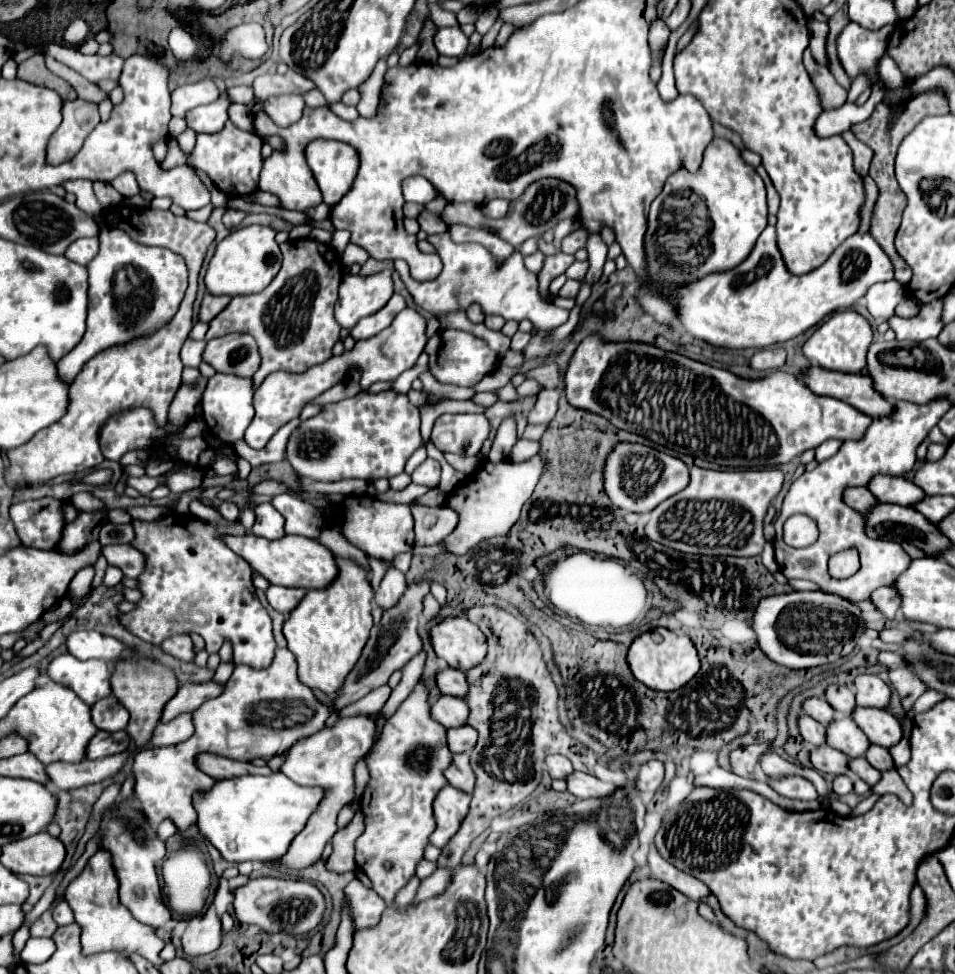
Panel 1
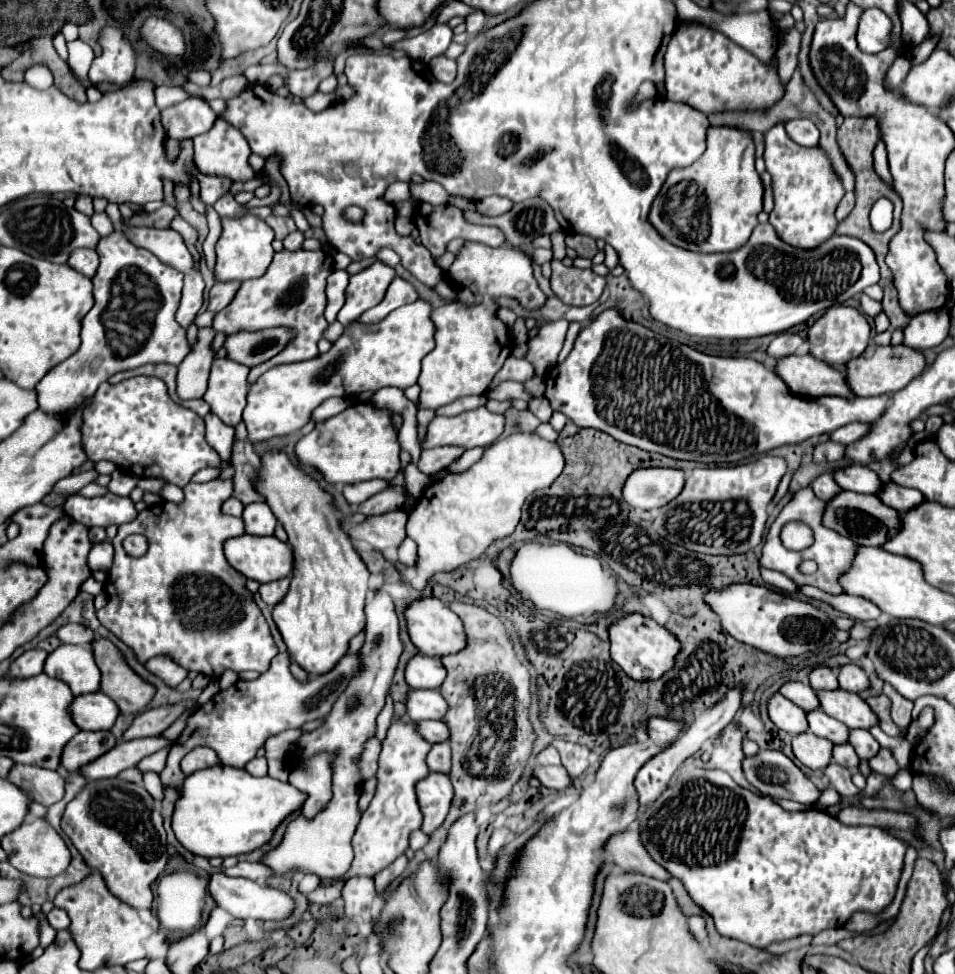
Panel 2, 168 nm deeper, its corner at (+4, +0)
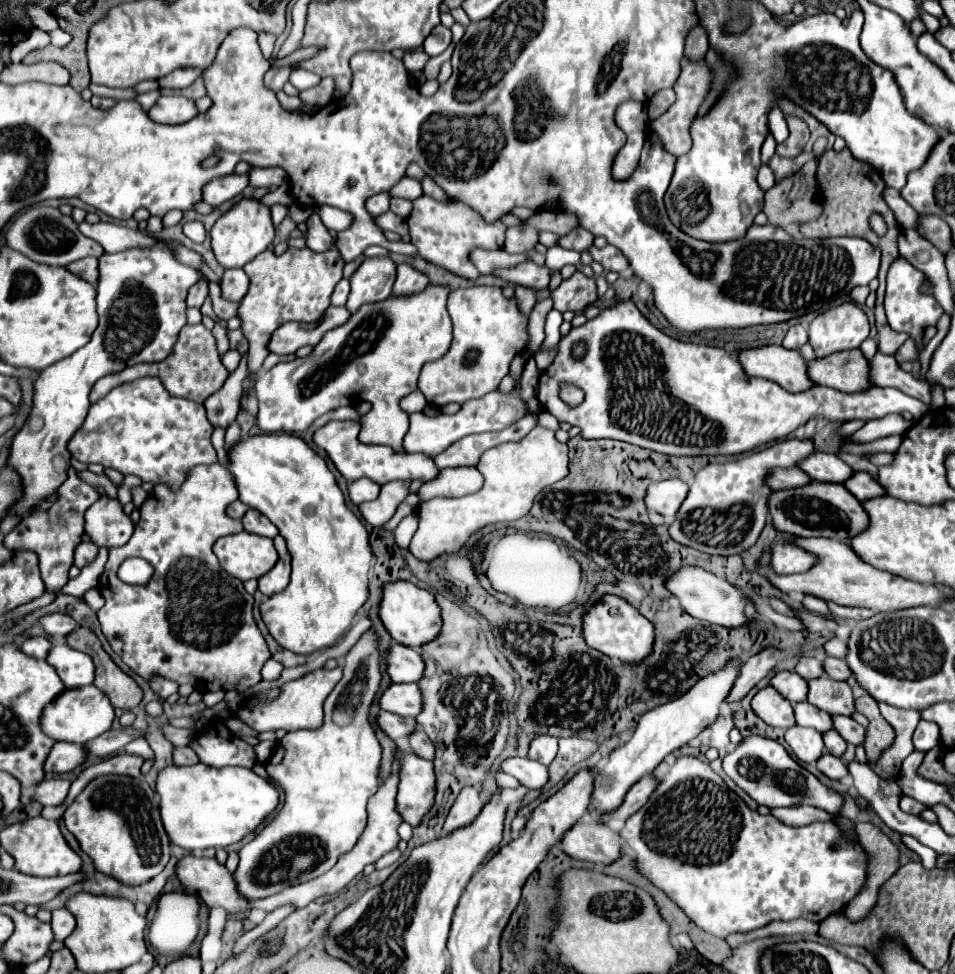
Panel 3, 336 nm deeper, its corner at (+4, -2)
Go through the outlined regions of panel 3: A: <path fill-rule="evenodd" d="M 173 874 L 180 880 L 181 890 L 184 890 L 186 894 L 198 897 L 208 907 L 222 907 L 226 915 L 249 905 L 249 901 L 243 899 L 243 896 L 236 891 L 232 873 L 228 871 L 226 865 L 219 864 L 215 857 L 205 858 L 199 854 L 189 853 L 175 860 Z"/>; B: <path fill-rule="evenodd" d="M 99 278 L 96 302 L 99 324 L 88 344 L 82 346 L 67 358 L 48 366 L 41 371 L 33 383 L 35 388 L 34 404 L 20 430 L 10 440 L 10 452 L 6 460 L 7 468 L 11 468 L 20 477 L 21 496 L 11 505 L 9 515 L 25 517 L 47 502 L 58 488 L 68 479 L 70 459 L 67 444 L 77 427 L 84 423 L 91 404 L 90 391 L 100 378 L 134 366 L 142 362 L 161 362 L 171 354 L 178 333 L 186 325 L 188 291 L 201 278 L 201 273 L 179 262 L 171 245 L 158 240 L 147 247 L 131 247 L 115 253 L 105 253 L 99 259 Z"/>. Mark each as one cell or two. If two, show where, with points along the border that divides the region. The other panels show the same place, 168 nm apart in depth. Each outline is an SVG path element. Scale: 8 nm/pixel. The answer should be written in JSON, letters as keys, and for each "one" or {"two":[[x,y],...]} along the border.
{"A":"one","B":"one"}

